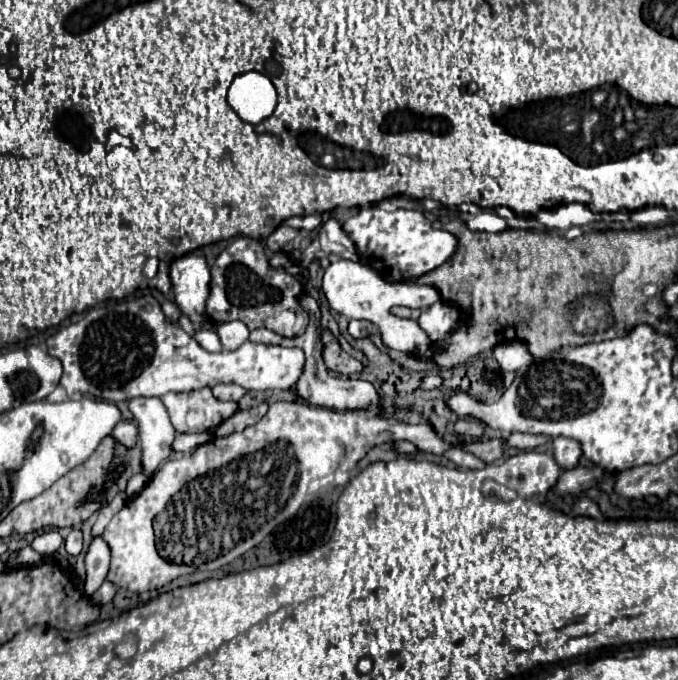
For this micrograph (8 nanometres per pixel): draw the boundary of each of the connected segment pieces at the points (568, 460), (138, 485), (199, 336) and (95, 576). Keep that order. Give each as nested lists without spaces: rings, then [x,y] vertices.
[[[558,436],[558,438],[552,438],[550,444],[554,446],[554,460],[558,462],[558,466],[562,470],[572,470],[578,466],[578,460],[582,456],[582,448],[576,440]]]
[[[136,474],[136,476],[132,476],[130,480],[128,480],[128,486],[126,486],[126,494],[128,496],[134,496],[134,494],[138,494],[144,486],[146,486],[146,482],[148,482],[148,478],[144,476],[144,474]]]
[[[200,326],[200,328],[196,328],[194,338],[196,338],[196,342],[198,342],[204,350],[208,350],[208,352],[220,352],[220,350],[222,350],[220,338],[218,338],[218,334],[216,334],[214,330],[206,330],[204,326]]]
[[[102,536],[92,538],[88,552],[86,552],[86,558],[84,558],[84,564],[86,564],[84,592],[88,596],[92,596],[100,588],[100,584],[106,580],[108,566],[110,566],[110,548]]]

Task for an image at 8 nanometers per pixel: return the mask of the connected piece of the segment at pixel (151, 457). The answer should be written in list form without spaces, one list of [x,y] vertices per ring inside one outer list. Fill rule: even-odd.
[[[136,398],[128,402],[128,408],[134,414],[140,430],[142,472],[152,476],[156,468],[172,454],[172,440],[176,430],[172,428],[160,398]]]

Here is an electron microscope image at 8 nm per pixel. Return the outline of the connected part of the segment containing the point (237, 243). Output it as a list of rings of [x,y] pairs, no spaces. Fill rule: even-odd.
[[[240,236],[216,258],[212,266],[206,318],[214,324],[242,320],[250,330],[264,326],[280,336],[290,338],[294,336],[294,322],[302,314],[302,308],[298,304],[300,294],[302,284],[282,268],[270,266],[264,248],[258,240]]]

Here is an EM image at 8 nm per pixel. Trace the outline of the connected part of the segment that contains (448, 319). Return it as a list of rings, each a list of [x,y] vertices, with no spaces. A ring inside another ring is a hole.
[[[436,302],[434,306],[422,310],[418,324],[420,328],[428,334],[430,340],[442,340],[446,338],[450,332],[454,332],[460,326],[462,318],[458,314],[458,310],[446,302]]]

